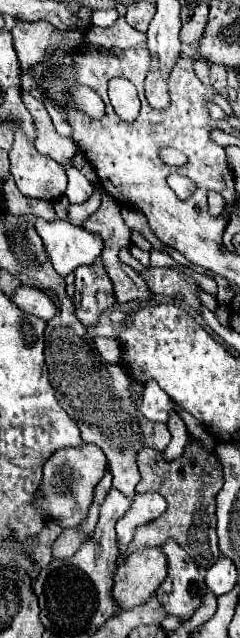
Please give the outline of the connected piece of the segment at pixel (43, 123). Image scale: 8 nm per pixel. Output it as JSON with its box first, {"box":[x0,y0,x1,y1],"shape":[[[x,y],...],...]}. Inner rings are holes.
{"box":[22,92,77,166],"shape":[[[22,92],[22,100],[27,110],[35,118],[35,128],[37,128],[37,140],[39,140],[39,152],[47,155],[62,166],[66,165],[73,154],[77,152],[77,146],[72,138],[65,138],[57,134],[45,106],[36,100],[29,92]]]}

